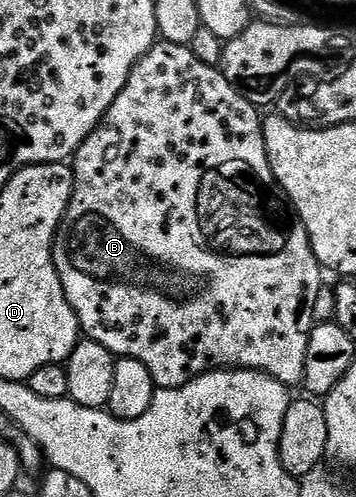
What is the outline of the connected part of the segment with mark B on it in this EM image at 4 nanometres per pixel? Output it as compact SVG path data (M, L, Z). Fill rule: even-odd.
M163 40L157 41L156 45L150 48L150 52L146 52L146 56L142 56L142 60L138 60L138 64L134 64L134 68L126 80L126 88L122 88L122 92L118 92L118 100L114 100L114 104L110 104L104 121L100 123L98 129L78 147L70 165L74 175L72 199L56 233L56 239L52 245L52 259L62 282L66 300L76 313L83 337L87 341L102 344L102 348L106 348L114 356L137 358L139 362L146 364L152 381L162 390L184 386L190 380L208 374L212 370L260 370L289 388L295 387L295 382L296 385L303 383L306 344L314 325L316 301L322 289L322 283L320 283L322 267L314 256L308 234L298 232L298 236L296 236L296 232L290 228L293 225L290 222L298 220L294 212L280 212L280 214L291 214L291 216L276 216L276 218L264 218L258 212L258 208L287 208L290 203L284 197L280 187L276 185L276 178L268 163L261 111L252 106L250 100L243 98L217 67L202 64L202 60L198 60L198 56L194 56L191 45L183 46L182 44L170 44ZM204 178L214 180L214 182L210 182L210 186L270 188L270 192L256 190L258 198L262 198L262 200L252 202L252 210L246 210L246 214L254 216L252 220L248 218L248 228L254 230L252 234L274 234L270 238L270 240L274 240L274 244L266 244L266 246L270 246L270 252L274 248L274 254L270 254L268 258L248 258L248 260L236 260L236 262L220 260L220 258L232 258L232 256L228 256L228 252L218 250L204 230L204 224L202 224L204 220L200 216L200 190L202 190Z

